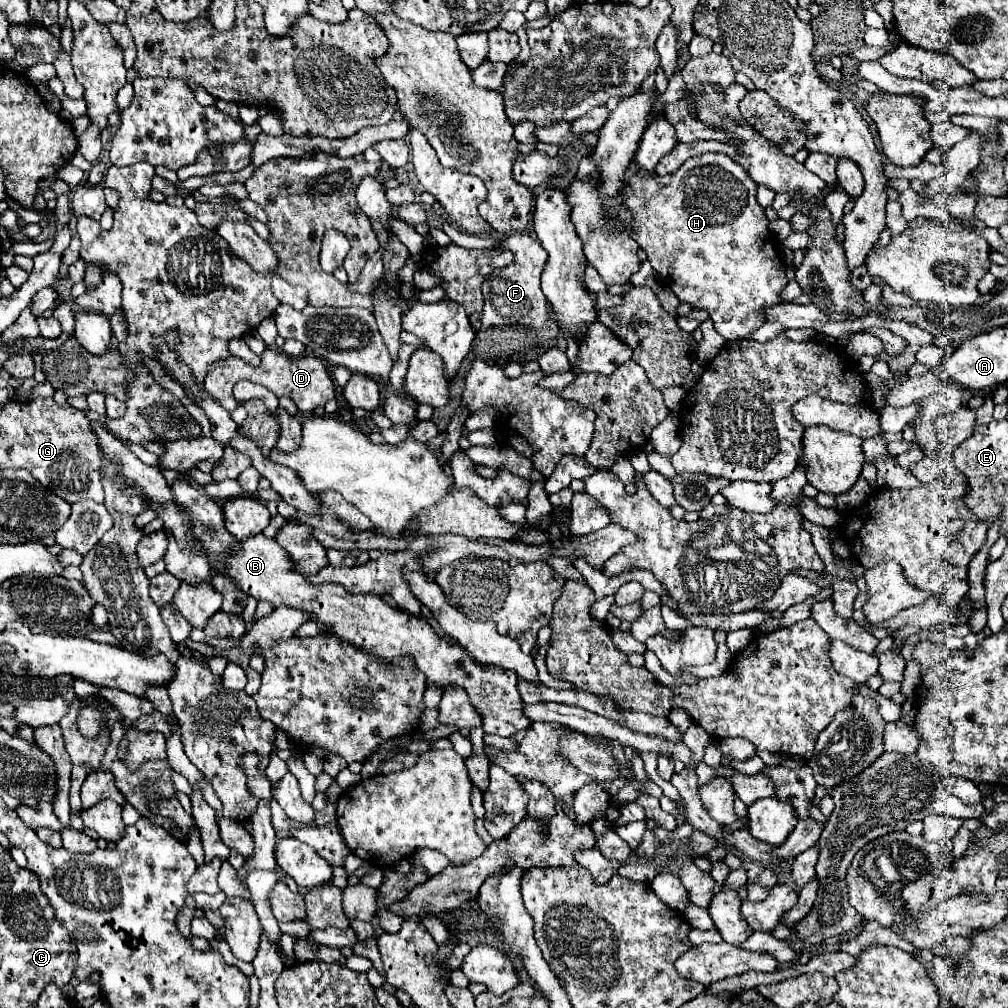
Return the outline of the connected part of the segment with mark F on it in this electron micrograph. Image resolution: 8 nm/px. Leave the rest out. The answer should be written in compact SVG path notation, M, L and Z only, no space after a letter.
M514 233L504 237L496 249L512 251L514 261L490 273L482 285L482 293L484 293L482 327L494 327L494 325L542 327L548 321L548 301L540 291L540 273L546 263L544 247L540 245L538 239L532 239L526 233Z

